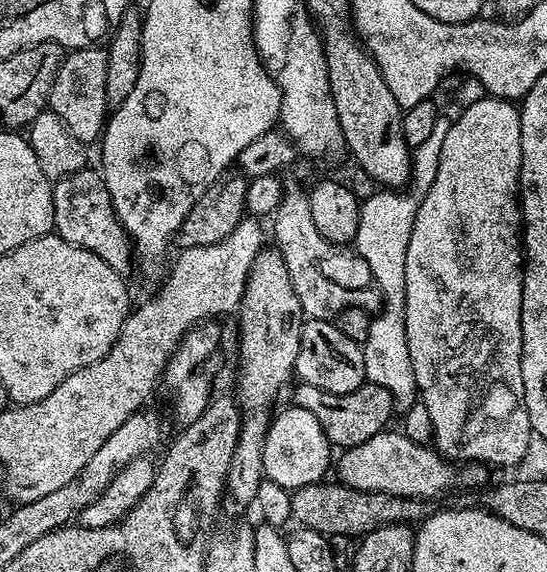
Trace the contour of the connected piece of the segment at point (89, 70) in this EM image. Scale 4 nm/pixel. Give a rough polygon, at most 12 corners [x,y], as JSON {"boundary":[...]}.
{"boundary":[[103,47],[73,49],[55,76],[50,112],[84,143],[109,116]]}

